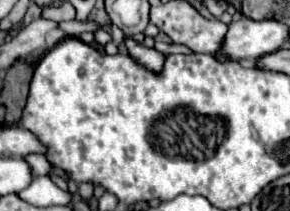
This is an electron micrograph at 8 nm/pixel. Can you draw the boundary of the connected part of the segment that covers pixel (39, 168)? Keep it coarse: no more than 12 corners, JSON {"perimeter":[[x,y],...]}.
{"perimeter":[[29,153],[29,163],[33,177],[47,175],[51,171],[45,155]]}

